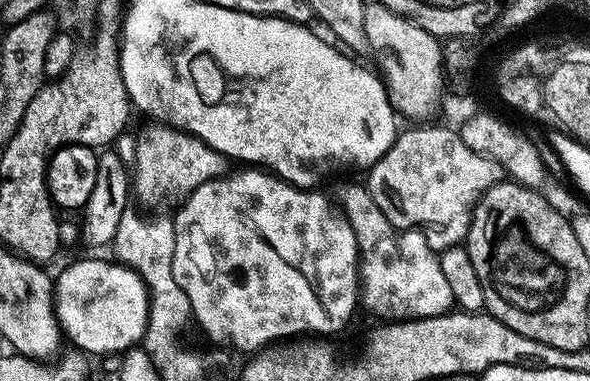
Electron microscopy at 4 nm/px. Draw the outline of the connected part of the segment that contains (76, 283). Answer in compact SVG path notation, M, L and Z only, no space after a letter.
M82 258L79 262L74 262L71 266L66 266L62 270L62 275L56 278L56 309L58 312L58 320L61 329L64 331L65 337L75 342L79 351L85 352L87 355L105 356L108 354L122 354L125 351L135 349L141 343L142 337L146 335L146 325L150 323L150 292L146 288L146 282L142 275L137 271L131 270L129 266L117 261L109 260L105 262L102 258Z

